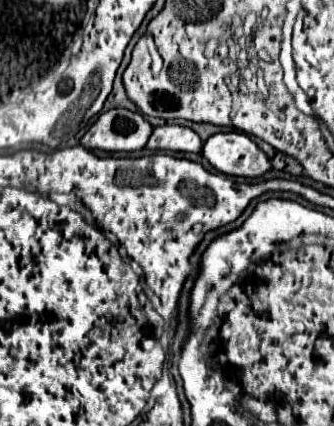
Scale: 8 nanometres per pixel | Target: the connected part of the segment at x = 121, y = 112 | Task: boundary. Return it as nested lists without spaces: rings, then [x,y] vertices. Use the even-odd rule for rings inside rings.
[[[112,108],[98,116],[98,120],[88,128],[88,132],[80,142],[86,148],[100,148],[106,152],[136,152],[146,146],[152,130],[154,130],[152,124],[140,112],[132,112],[126,108]]]

